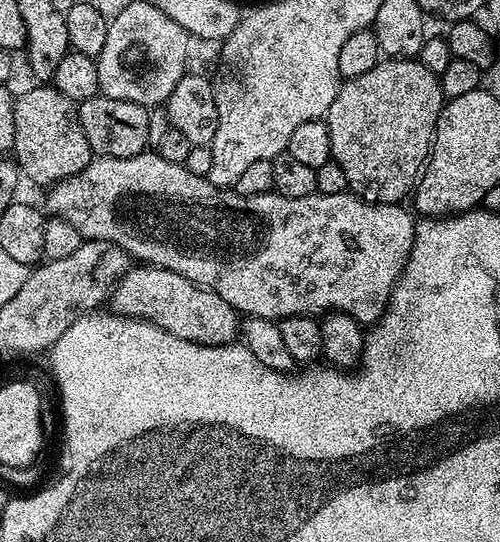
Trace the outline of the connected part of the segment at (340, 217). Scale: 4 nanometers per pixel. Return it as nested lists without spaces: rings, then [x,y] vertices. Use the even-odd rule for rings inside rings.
[[[146,151],[134,157],[94,156],[86,169],[79,171],[74,177],[56,182],[46,193],[49,194],[45,197],[44,208],[52,216],[69,221],[71,227],[75,227],[75,231],[79,231],[79,235],[84,240],[105,241],[108,245],[118,245],[124,253],[128,253],[130,258],[138,262],[156,265],[157,268],[167,271],[175,271],[191,279],[191,283],[210,289],[212,293],[219,295],[219,299],[223,299],[230,307],[237,310],[238,314],[262,317],[275,322],[280,321],[282,317],[321,315],[326,311],[346,313],[359,323],[378,321],[385,312],[385,304],[389,301],[393,285],[400,277],[401,268],[404,267],[405,260],[409,258],[409,251],[413,246],[415,217],[412,212],[409,214],[407,210],[401,209],[405,207],[400,204],[372,205],[348,191],[339,195],[323,195],[315,192],[311,195],[303,195],[299,199],[291,199],[274,192],[263,195],[239,195],[233,192],[232,188],[212,185],[206,178],[191,175],[191,171],[187,171],[184,165],[171,163],[155,151]]]

